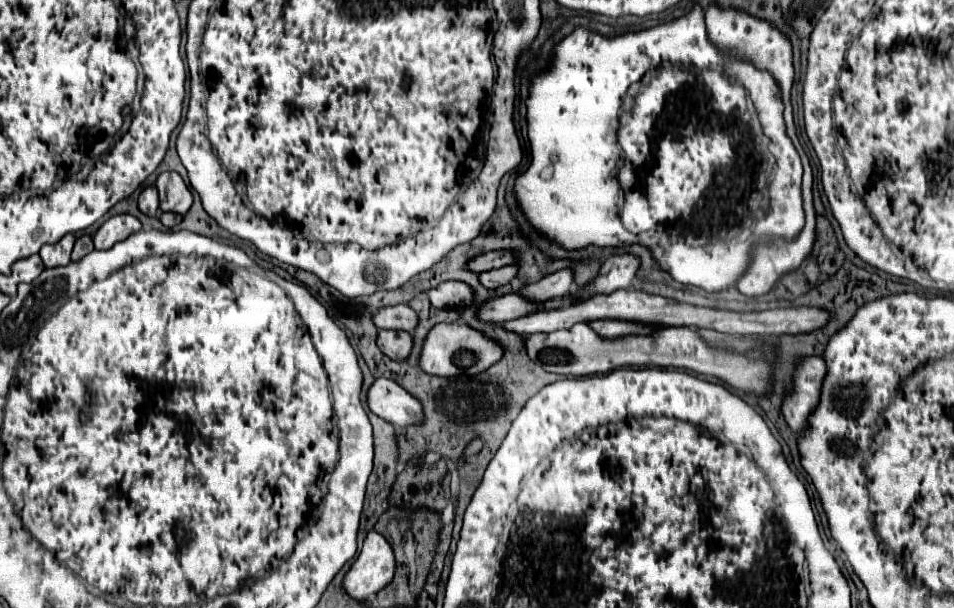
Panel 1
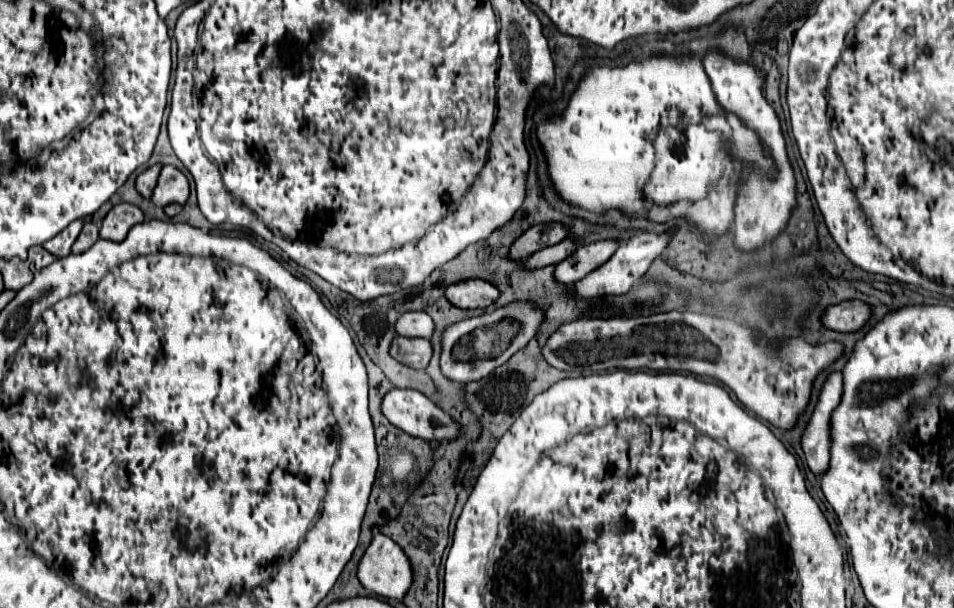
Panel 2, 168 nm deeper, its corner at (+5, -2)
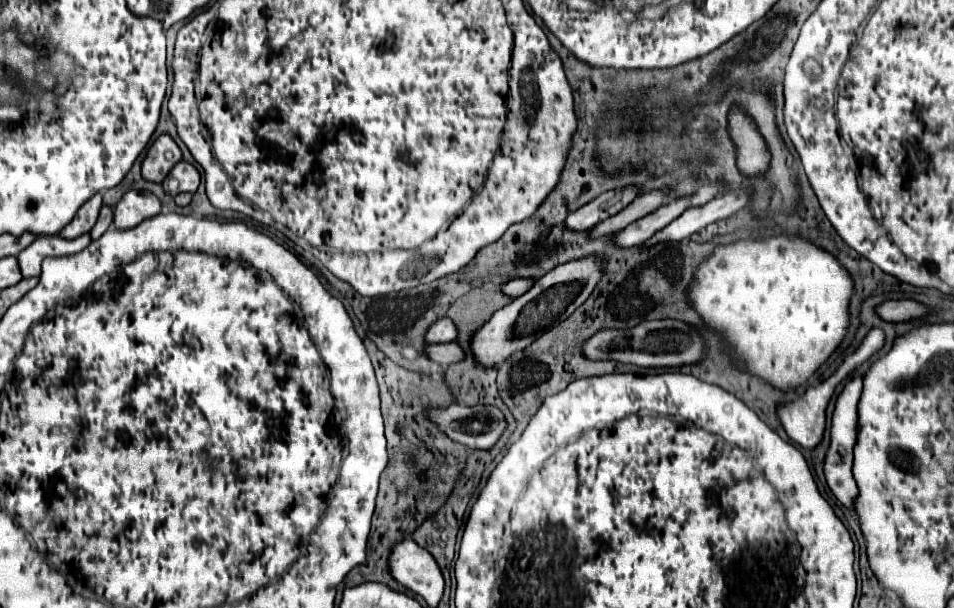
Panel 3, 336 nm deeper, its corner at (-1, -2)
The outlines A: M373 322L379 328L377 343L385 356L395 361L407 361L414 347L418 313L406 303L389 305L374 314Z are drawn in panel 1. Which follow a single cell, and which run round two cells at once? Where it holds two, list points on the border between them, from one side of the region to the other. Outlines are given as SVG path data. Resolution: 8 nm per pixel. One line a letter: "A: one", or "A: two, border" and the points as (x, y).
A: two, border (379, 329), (403, 330), (412, 335)

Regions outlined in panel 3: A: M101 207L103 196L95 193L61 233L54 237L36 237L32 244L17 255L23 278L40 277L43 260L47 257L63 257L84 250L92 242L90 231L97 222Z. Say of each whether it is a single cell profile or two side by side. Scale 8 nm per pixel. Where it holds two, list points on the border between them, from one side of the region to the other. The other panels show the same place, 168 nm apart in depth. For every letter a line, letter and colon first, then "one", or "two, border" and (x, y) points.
A: two, border (89, 232), (87, 231), (72, 238), (65, 238), (58, 234)

